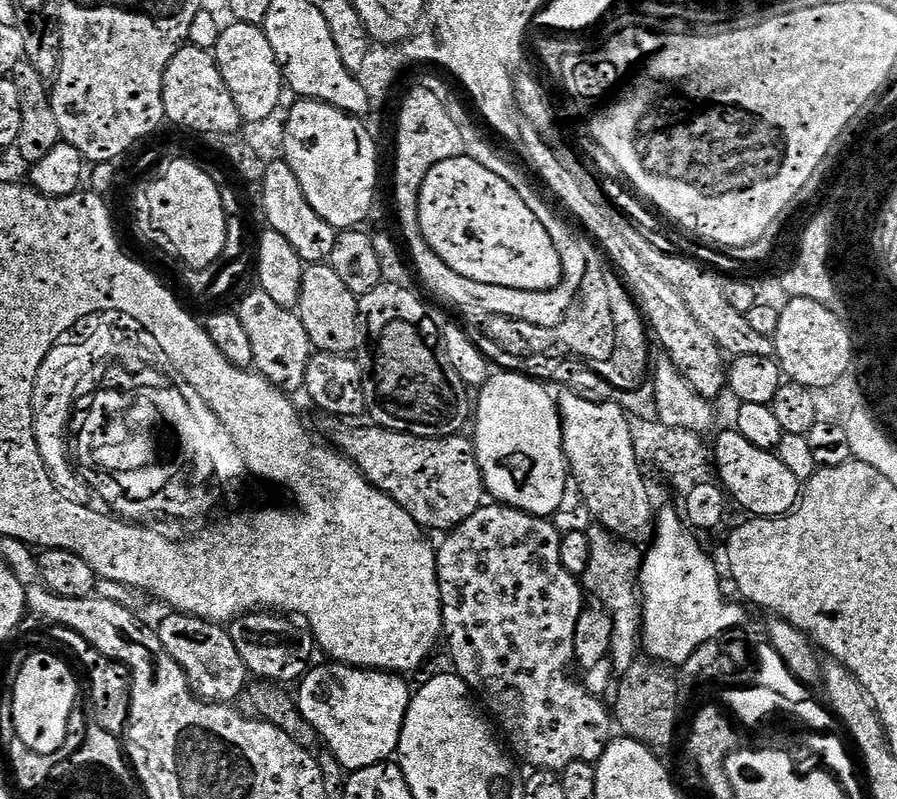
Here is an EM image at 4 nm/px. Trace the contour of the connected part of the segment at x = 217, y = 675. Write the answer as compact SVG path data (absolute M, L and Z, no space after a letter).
M173 611L168 615L172 616L166 617L161 622L158 635L170 658L178 662L178 666L182 666L192 692L210 704L232 704L239 696L243 697L250 680L250 673L242 662L242 654L238 654L238 646L234 646L231 631L225 625L211 624L208 620L197 616L187 616L184 612Z

